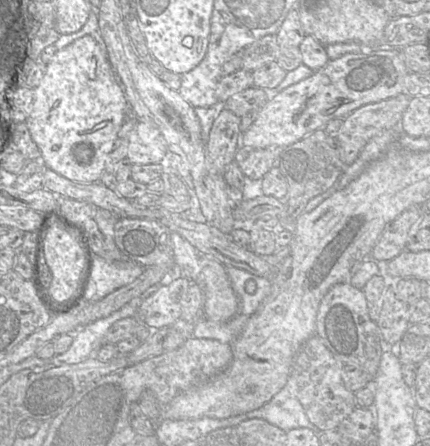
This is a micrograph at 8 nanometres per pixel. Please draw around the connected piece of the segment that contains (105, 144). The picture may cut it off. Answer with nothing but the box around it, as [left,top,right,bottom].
[25,35,127,184]

